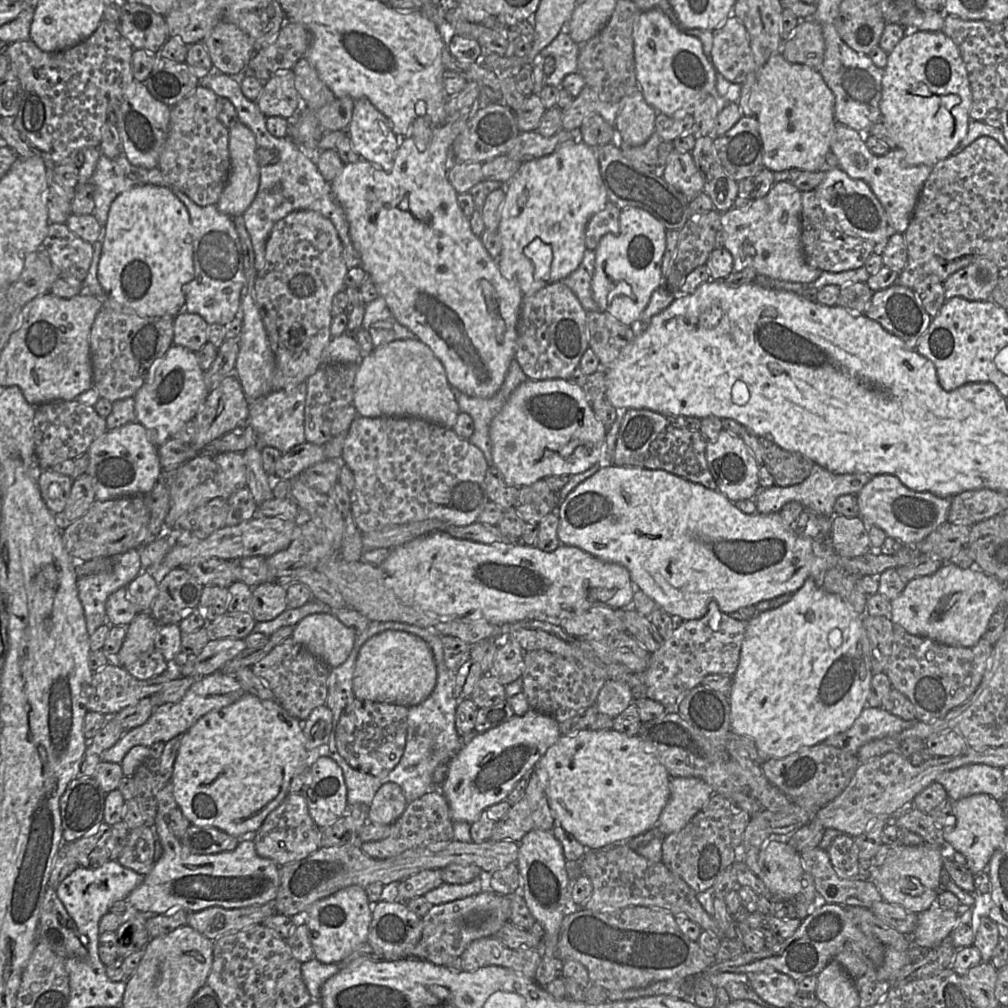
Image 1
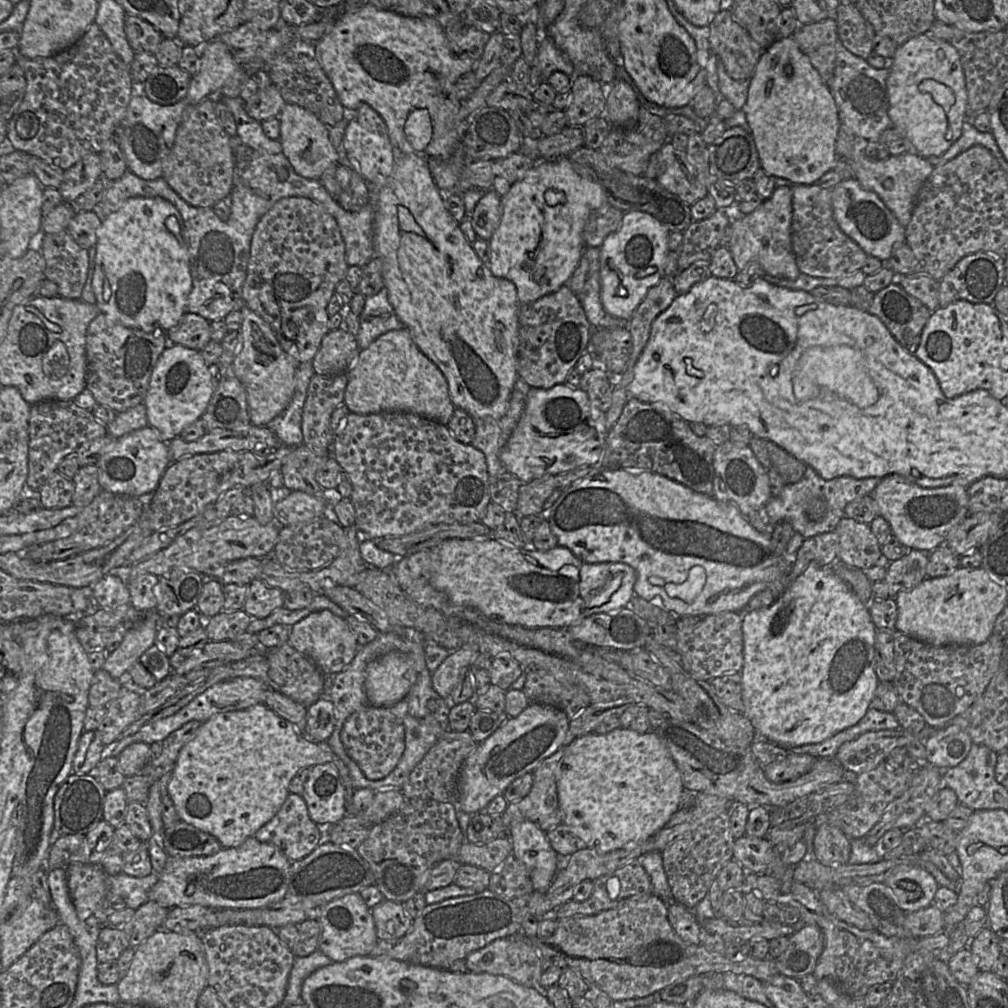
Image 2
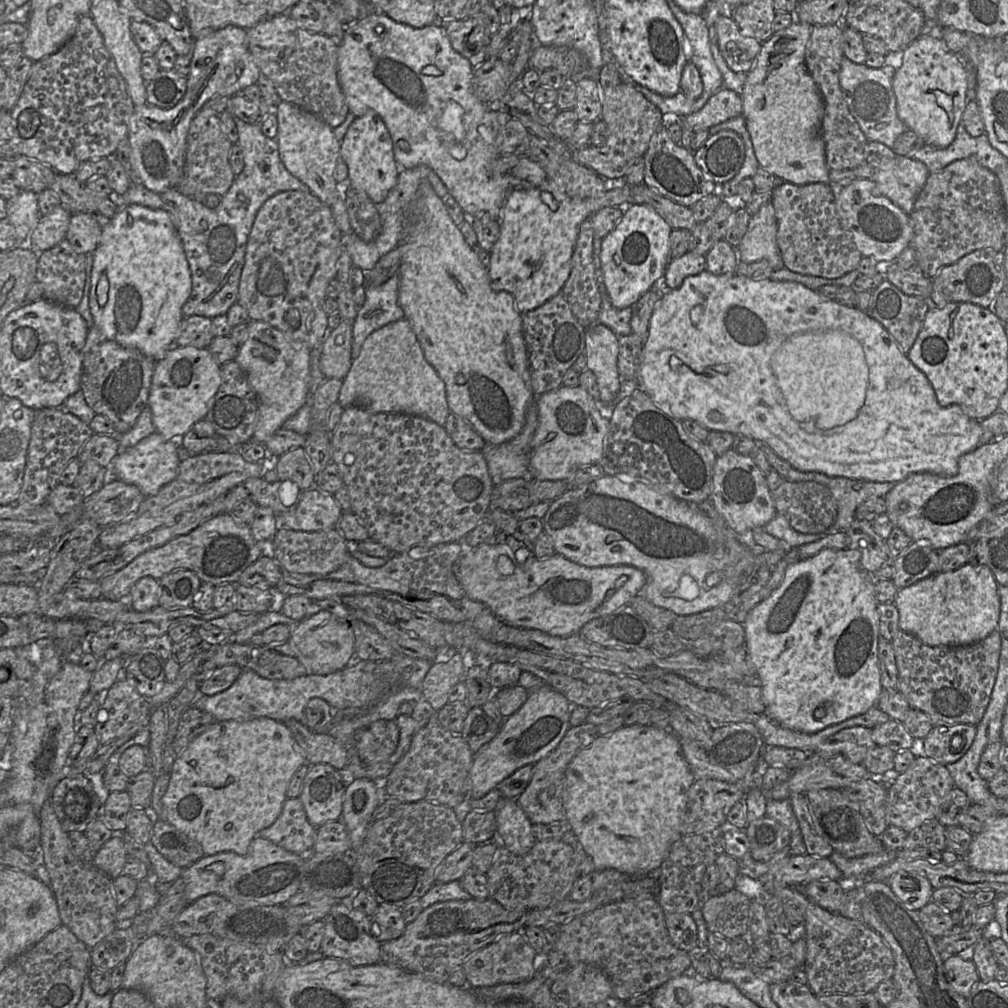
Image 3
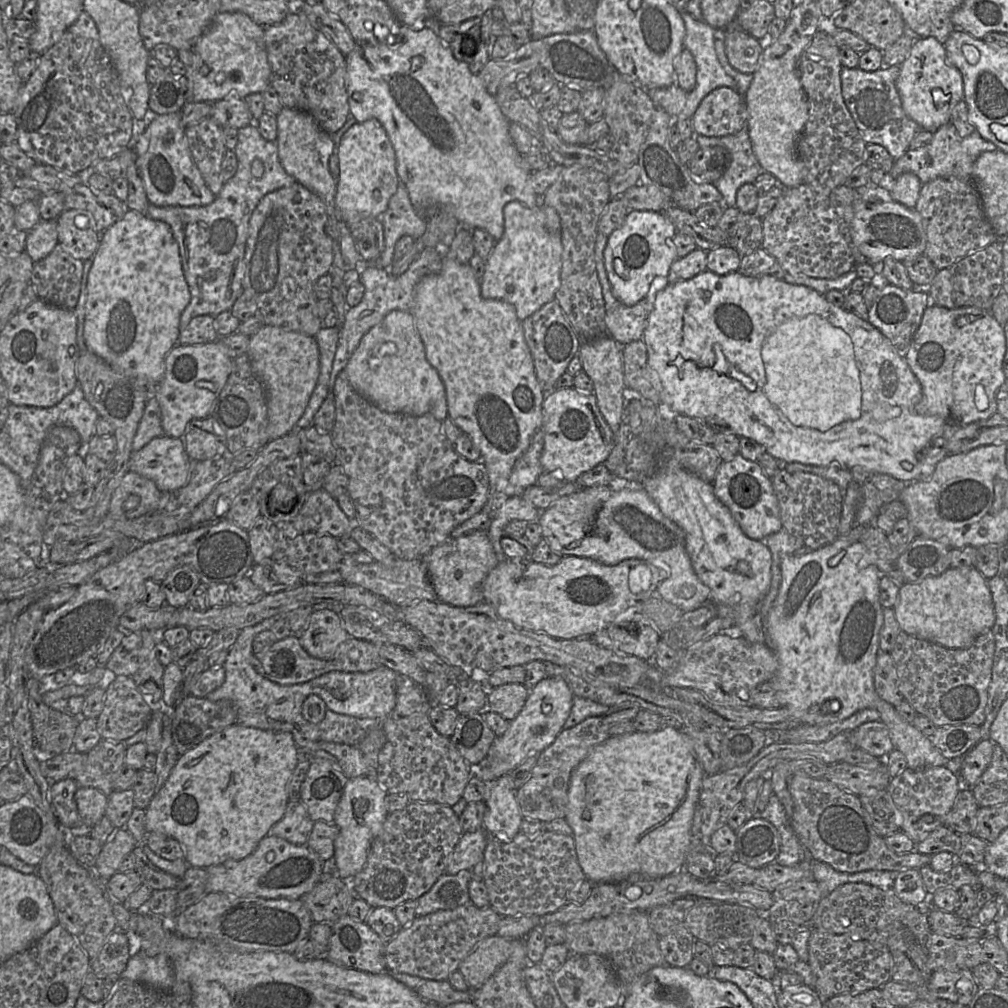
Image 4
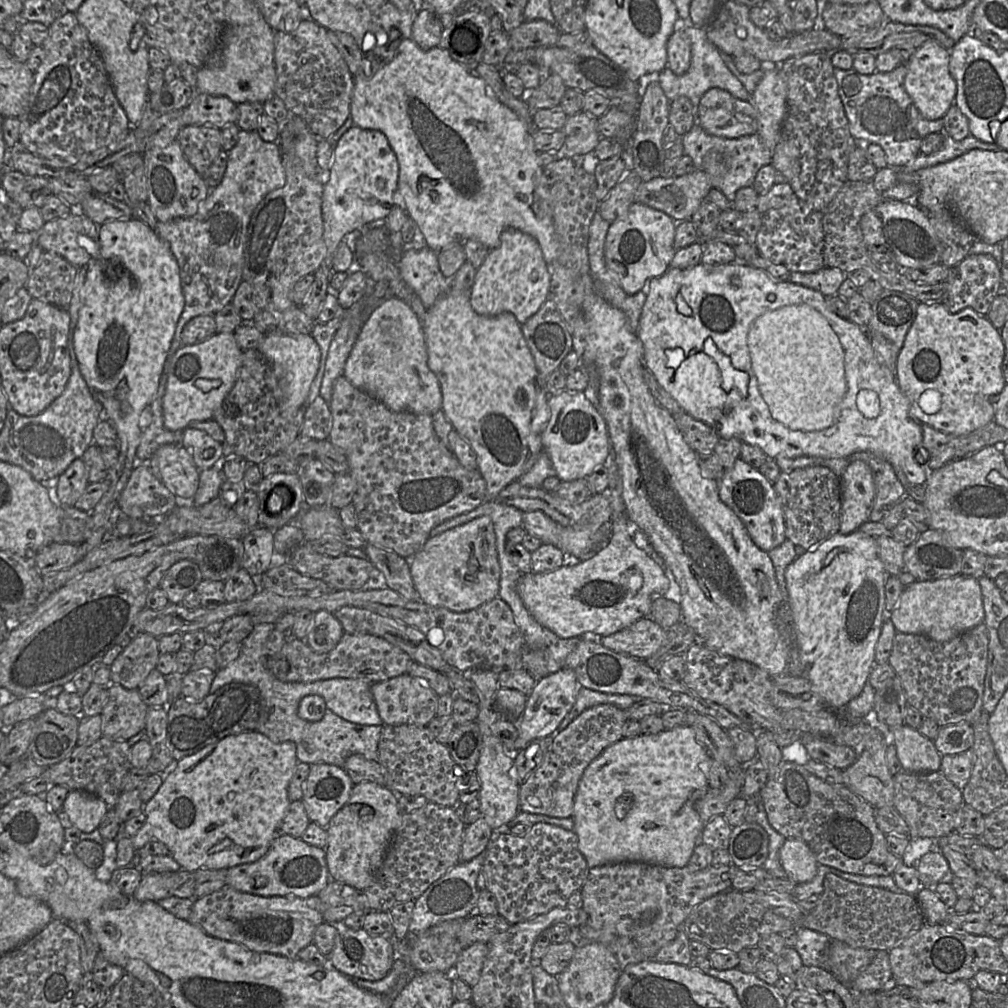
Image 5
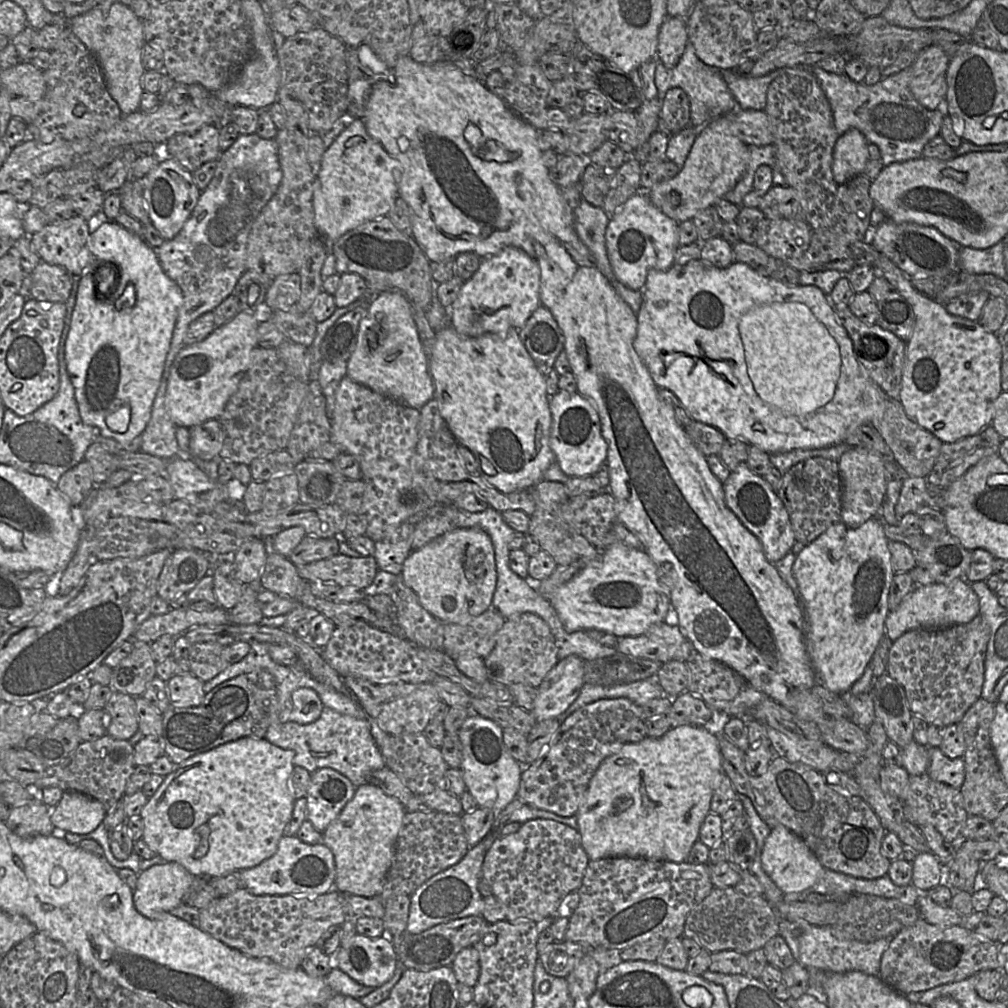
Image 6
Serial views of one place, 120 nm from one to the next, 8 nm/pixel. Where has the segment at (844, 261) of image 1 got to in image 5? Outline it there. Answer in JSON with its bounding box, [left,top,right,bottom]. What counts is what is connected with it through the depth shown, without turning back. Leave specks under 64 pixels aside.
[756,195,825,272]

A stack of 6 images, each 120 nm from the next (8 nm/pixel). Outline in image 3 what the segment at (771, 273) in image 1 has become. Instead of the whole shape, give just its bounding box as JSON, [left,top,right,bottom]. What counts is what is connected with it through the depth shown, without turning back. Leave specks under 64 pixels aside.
[735,203,784,270]

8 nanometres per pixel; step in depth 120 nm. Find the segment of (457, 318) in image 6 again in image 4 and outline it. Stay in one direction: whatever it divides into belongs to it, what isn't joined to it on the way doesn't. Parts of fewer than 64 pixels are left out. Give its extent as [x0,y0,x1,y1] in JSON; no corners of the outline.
[480,201,561,321]

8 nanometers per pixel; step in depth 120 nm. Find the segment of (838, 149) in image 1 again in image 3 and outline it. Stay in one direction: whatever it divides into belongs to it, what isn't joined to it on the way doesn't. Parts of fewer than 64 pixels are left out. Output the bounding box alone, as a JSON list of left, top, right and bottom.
[870,155,930,215]

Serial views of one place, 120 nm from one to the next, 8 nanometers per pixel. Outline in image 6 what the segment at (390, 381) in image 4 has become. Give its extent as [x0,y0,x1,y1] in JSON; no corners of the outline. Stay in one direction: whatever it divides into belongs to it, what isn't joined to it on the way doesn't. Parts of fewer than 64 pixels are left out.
[347,291,435,410]

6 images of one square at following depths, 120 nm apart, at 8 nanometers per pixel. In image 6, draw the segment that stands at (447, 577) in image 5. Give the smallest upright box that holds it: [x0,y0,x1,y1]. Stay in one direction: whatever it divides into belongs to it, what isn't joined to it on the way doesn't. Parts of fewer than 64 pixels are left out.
[401,528,497,624]

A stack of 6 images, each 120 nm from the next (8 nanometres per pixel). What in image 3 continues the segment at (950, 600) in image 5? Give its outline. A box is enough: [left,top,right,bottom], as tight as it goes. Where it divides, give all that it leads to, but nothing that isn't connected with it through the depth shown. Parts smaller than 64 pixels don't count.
[894,563,1000,647]

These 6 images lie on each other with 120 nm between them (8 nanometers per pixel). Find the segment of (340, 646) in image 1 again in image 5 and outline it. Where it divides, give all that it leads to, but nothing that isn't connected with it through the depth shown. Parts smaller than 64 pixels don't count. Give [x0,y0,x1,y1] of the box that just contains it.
[305,610,343,654]

